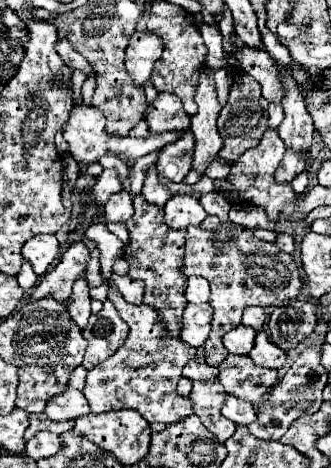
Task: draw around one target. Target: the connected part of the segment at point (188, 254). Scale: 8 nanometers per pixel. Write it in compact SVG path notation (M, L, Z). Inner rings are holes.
M201 226L187 228L185 244L185 276L203 276L211 286L209 304L213 306L211 332L205 340L205 362L209 366L219 366L227 356L225 346L221 344L223 334L241 324L241 312L249 304L257 306L281 306L285 300L301 296L301 274L291 254L285 254L275 244L259 240L253 236L253 230L243 228L241 234L231 236L229 226L219 226L215 232L203 230Z

